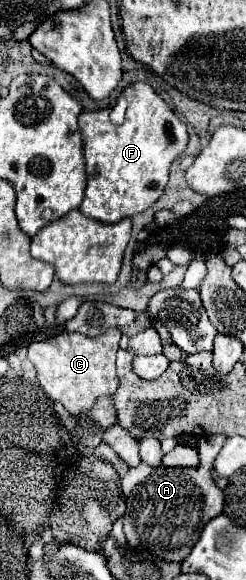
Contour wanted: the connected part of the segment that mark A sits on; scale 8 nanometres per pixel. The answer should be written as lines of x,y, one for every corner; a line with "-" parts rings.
201,436
198,441
199,466
197,468
155,468
145,480
141,480
127,498
127,510
123,516
125,536
129,546
147,548
159,558
181,562
201,536
203,526
223,512
223,492
217,488
211,468
219,454
225,436

